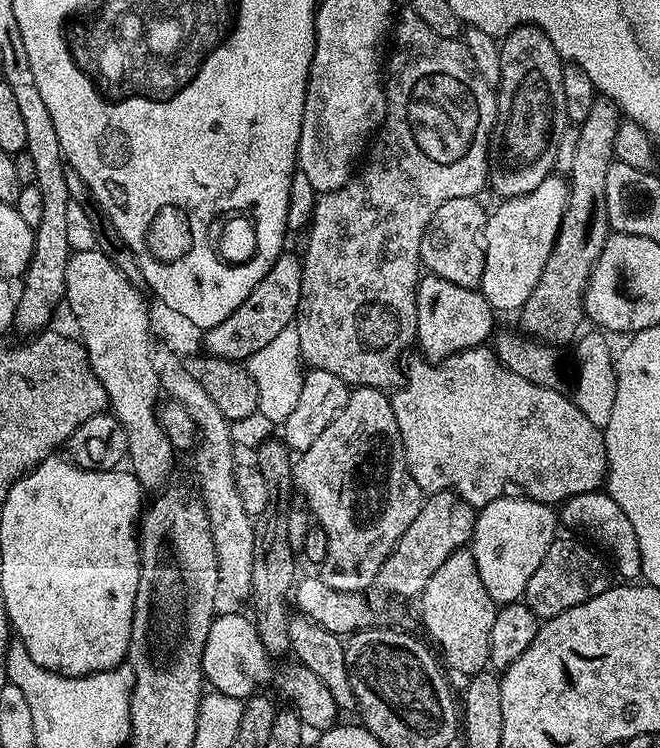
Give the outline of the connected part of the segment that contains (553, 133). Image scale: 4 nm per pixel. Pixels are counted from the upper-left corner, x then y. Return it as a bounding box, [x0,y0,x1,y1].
[487,24,570,198]

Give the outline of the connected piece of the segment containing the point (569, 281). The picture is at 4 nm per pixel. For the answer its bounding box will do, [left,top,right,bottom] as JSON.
[518,98,622,345]

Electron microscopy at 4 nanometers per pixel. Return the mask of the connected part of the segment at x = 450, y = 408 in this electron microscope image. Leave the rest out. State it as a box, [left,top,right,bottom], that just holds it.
[391,346,608,510]

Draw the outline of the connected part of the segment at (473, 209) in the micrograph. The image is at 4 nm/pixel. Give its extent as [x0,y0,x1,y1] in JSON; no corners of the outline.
[420,196,489,289]

